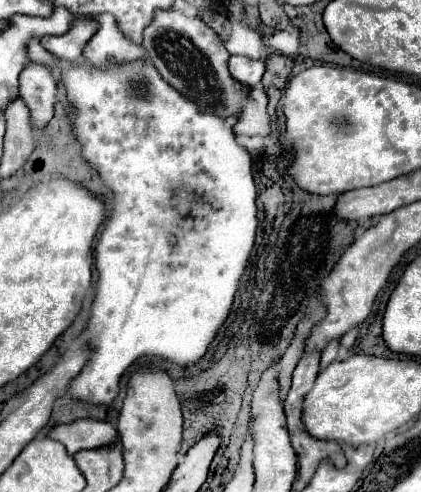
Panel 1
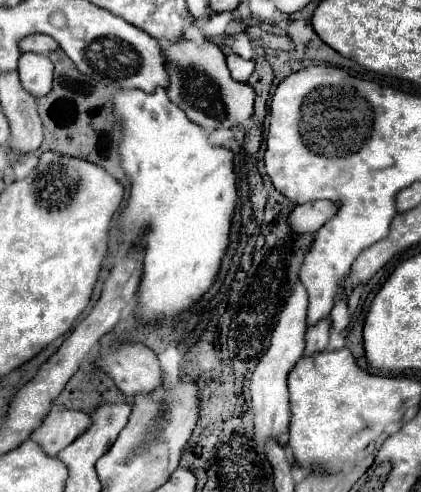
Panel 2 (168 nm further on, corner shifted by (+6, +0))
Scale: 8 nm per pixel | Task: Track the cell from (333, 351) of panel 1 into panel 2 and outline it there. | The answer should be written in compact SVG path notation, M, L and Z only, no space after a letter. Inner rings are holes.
M344 301L340 305L334 305L334 309L330 313L330 321L332 321L332 329L336 329L336 331L344 331L348 327L350 317L348 317L348 307Z

